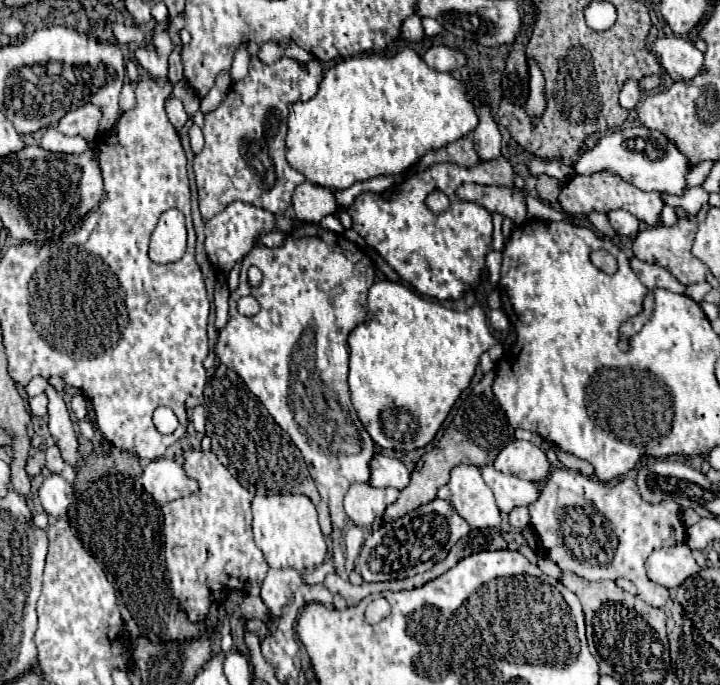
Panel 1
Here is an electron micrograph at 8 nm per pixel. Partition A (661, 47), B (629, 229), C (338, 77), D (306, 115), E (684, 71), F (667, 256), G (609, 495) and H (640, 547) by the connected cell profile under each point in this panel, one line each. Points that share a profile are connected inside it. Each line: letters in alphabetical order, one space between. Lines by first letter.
A E
B
C D
F
G H

